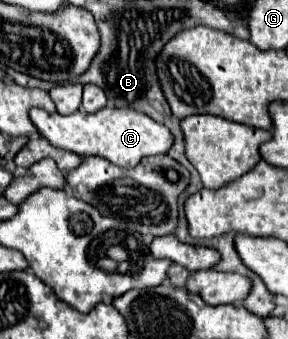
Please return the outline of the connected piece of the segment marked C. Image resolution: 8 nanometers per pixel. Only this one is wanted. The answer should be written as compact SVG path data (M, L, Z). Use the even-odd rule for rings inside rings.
M106 106L94 114L78 110L68 116L62 116L58 112L50 114L42 108L32 108L30 118L34 126L40 130L40 134L54 144L54 148L76 152L80 156L102 156L120 168L134 168L144 156L166 154L174 144L174 136L164 124L154 122L150 116L144 116L142 112L130 108Z

